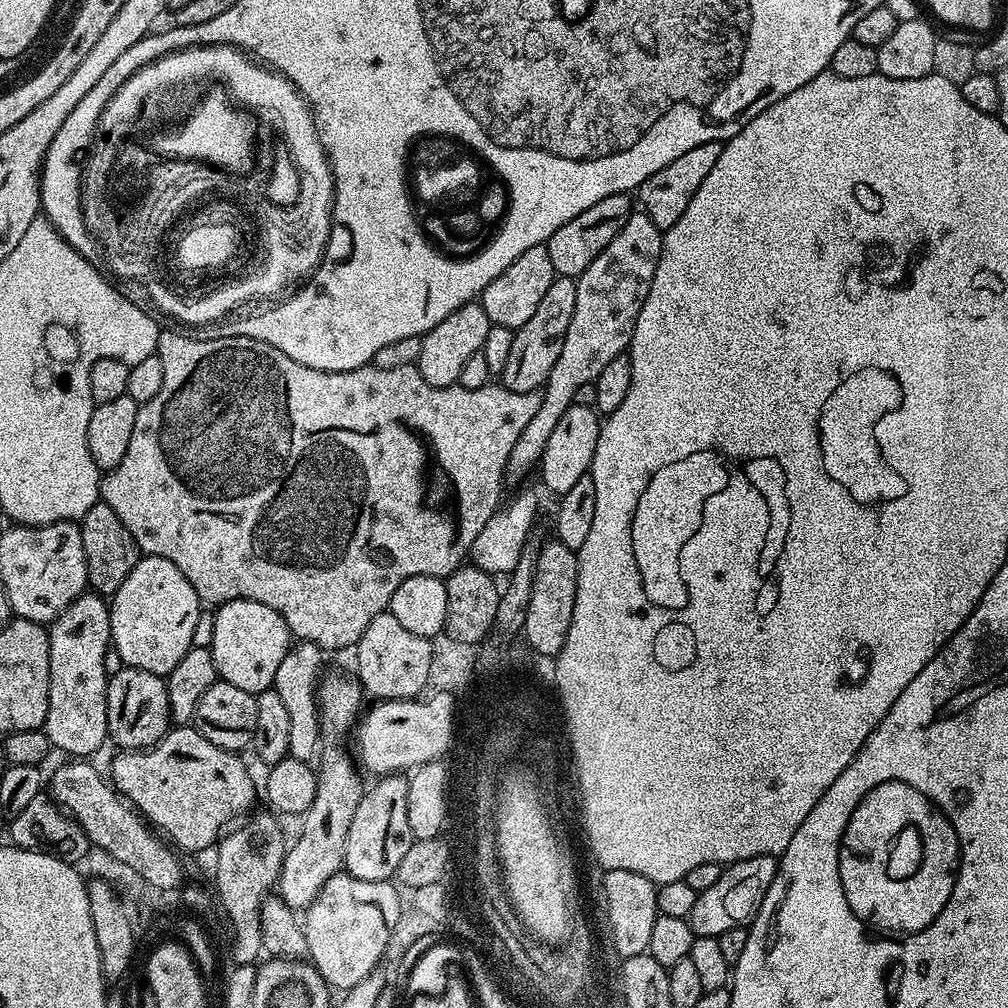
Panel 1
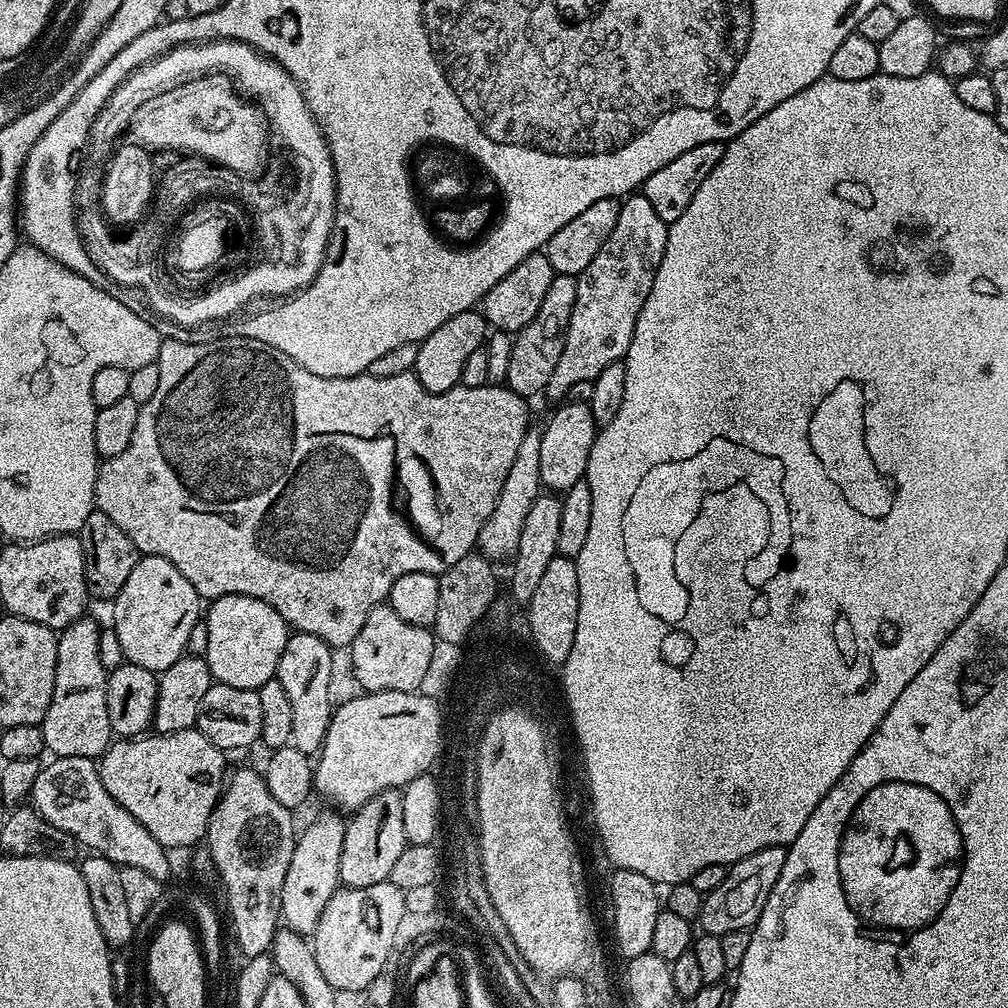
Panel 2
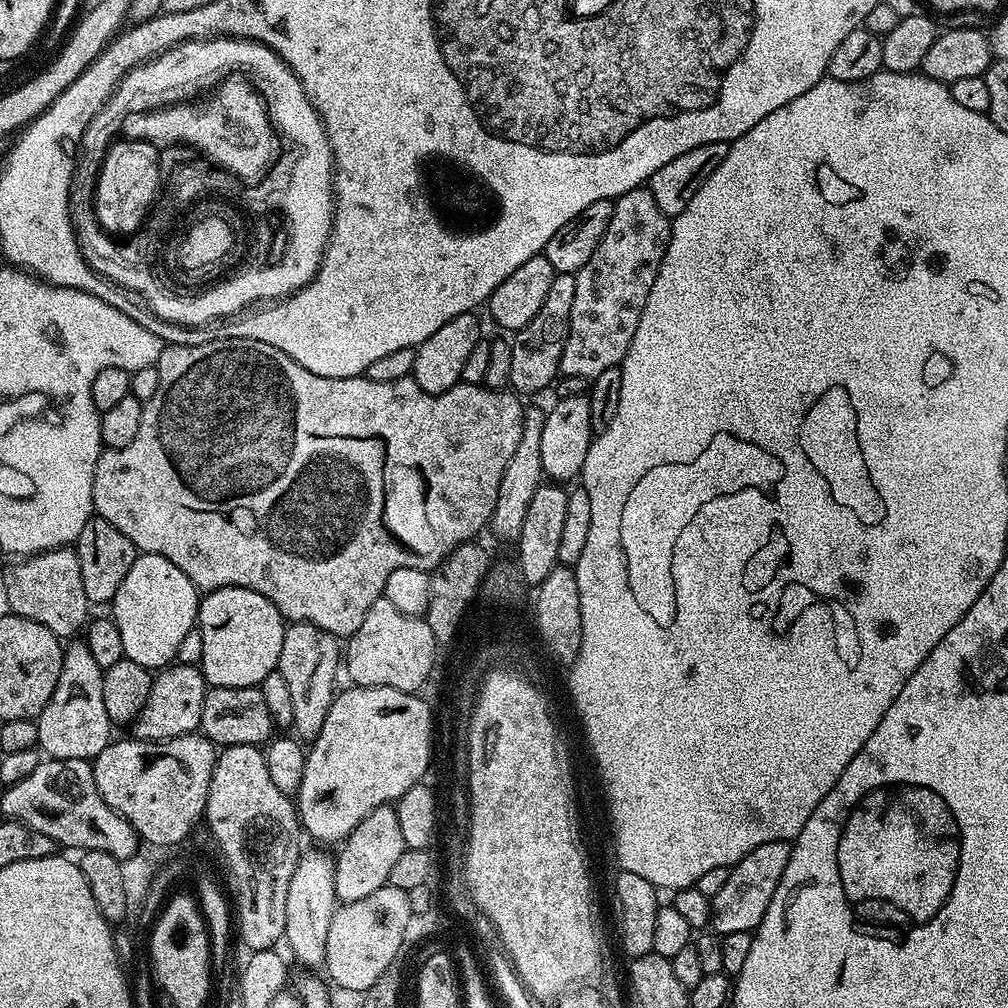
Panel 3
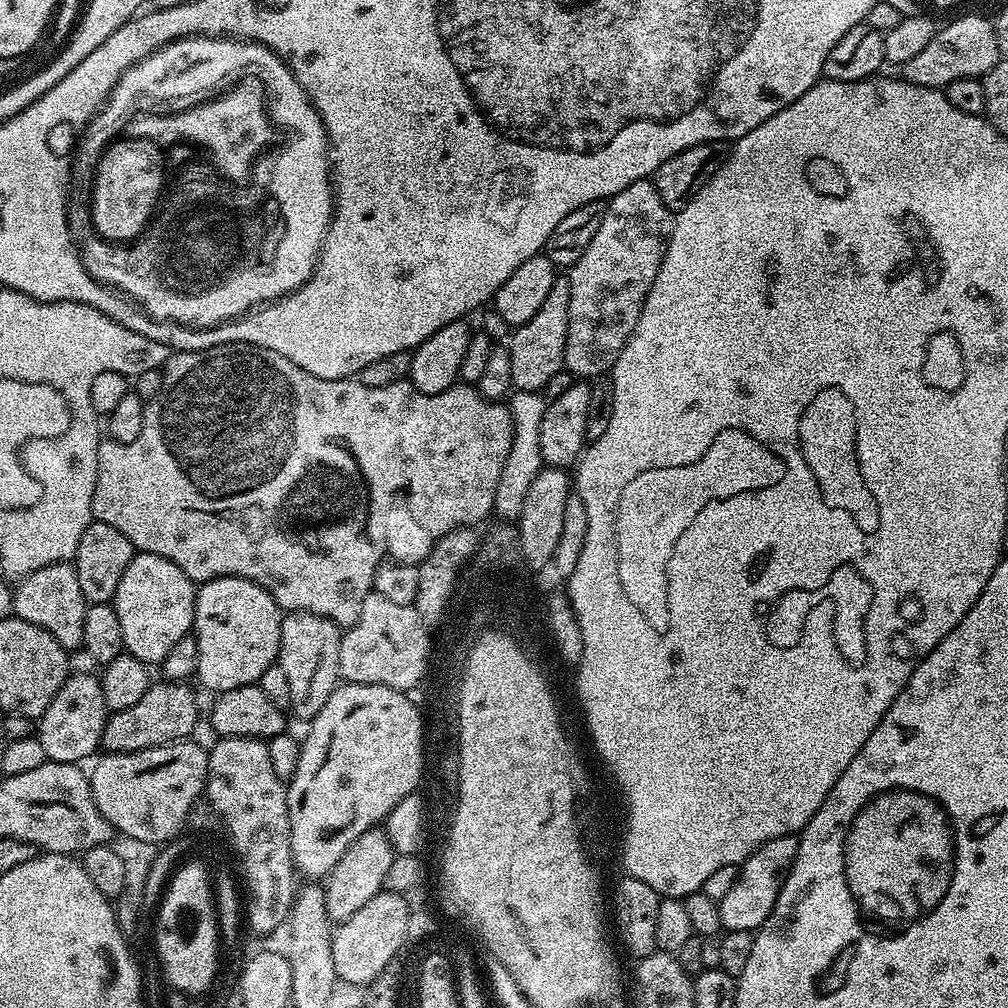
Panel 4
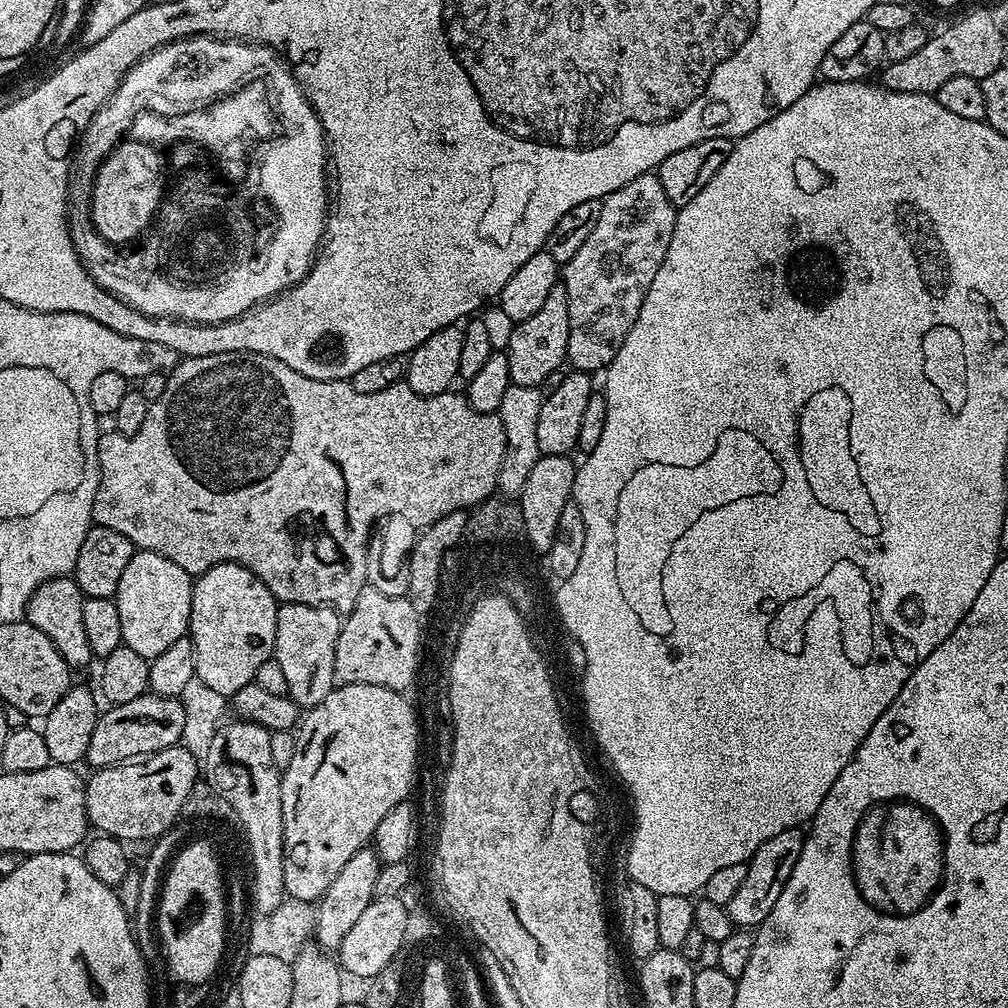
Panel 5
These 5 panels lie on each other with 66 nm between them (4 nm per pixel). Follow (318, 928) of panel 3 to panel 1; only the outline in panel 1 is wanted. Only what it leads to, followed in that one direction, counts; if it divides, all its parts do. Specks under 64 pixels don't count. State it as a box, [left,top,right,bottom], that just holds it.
[278,747,366,910]

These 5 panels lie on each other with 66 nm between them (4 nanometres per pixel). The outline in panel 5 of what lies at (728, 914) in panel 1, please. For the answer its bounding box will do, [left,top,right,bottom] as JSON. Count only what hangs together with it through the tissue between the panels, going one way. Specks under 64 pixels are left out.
[727,827,806,930]

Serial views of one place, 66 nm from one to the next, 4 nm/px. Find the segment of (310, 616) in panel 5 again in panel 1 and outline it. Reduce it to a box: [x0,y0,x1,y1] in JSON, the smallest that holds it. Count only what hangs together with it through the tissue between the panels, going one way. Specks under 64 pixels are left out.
[274,643,325,762]

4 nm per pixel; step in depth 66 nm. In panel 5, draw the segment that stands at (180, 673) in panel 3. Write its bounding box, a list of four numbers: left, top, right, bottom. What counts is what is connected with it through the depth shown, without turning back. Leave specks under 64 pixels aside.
[86,694,186,769]

